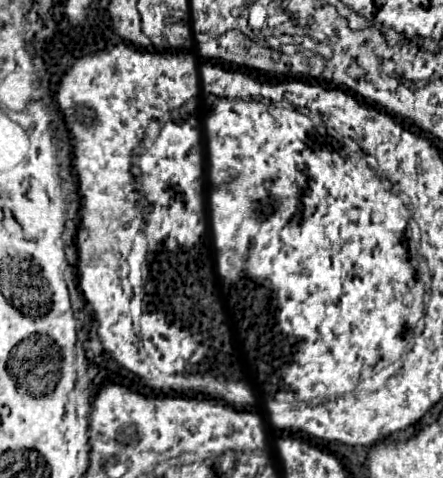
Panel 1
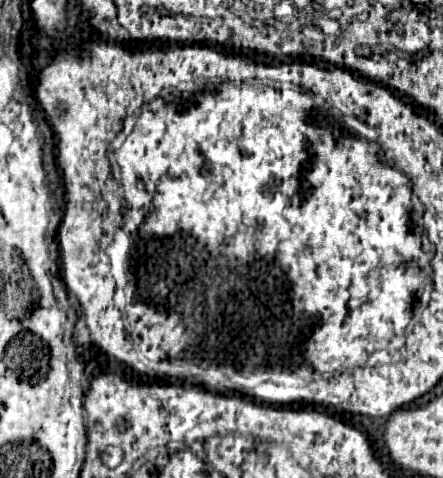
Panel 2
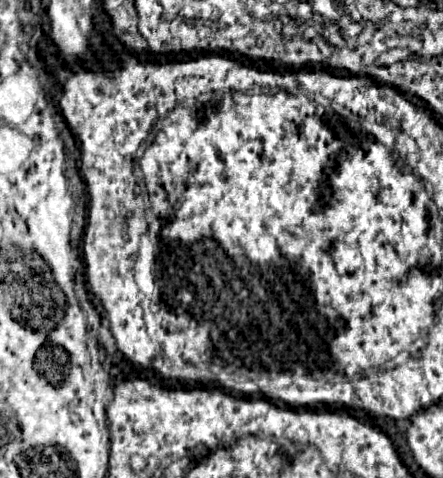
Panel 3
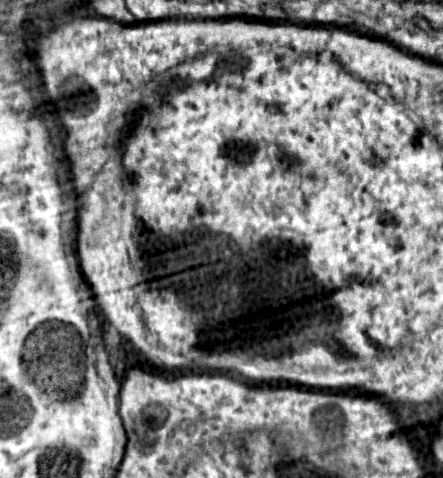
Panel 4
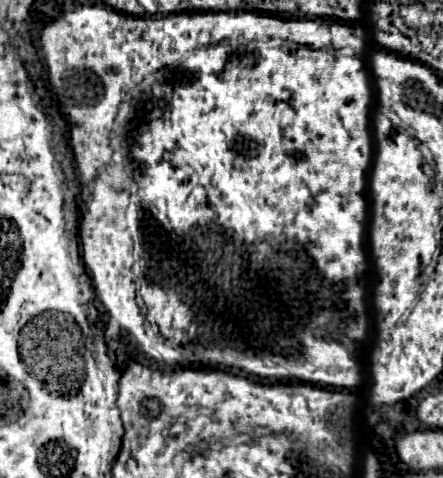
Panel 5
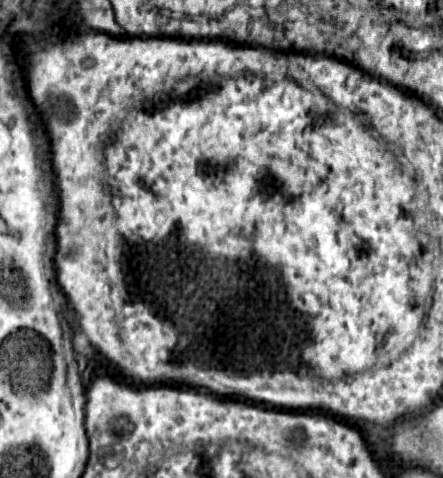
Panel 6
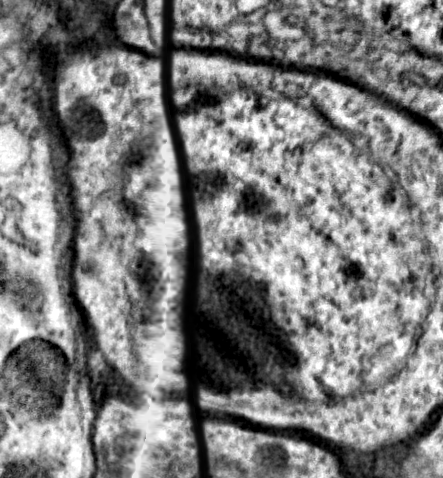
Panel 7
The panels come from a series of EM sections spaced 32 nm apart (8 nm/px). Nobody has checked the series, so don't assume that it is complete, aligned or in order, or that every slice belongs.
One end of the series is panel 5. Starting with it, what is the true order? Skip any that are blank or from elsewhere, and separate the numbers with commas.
5, 4, 7, 6, 1, 2, 3

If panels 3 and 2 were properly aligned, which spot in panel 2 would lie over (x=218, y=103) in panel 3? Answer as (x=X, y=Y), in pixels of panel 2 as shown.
(x=198, y=97)

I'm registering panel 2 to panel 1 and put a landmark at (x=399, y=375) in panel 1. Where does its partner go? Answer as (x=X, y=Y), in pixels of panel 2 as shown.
(x=412, y=348)

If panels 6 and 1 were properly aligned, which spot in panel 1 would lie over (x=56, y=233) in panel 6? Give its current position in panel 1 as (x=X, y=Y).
(x=75, y=239)

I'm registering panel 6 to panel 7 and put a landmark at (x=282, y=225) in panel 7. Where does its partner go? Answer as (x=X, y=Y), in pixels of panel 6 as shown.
(x=296, y=206)

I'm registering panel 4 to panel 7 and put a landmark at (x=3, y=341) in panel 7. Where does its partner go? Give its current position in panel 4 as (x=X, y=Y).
(x=20, y=325)

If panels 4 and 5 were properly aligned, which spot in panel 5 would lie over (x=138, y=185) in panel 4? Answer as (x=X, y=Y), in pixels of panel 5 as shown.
(x=148, y=177)

